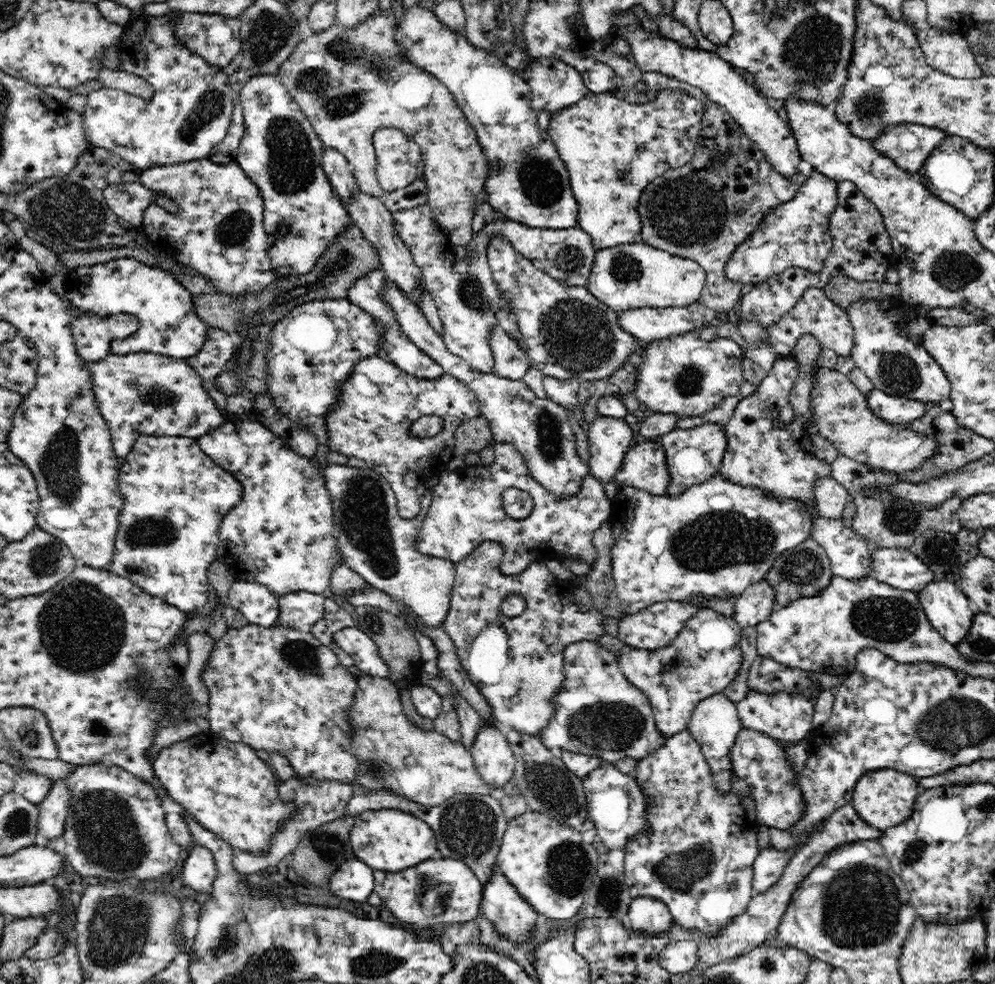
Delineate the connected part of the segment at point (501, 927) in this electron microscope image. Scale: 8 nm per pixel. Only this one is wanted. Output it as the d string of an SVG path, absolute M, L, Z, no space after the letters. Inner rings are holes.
M498 867L492 880L483 884L480 914L494 923L494 929L514 942L524 942L535 929L537 912L510 884Z

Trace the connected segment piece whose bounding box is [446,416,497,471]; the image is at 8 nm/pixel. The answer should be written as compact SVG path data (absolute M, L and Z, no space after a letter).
M476 416L476 418L464 420L455 432L455 447L446 470L458 470L464 466L466 454L479 452L486 447L492 447L496 441L490 426L488 426L488 421L484 417Z

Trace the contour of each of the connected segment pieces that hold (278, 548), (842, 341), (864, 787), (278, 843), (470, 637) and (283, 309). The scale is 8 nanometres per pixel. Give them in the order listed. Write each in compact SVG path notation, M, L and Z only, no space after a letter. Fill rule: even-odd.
M239 419L226 421L213 433L197 439L205 452L218 466L228 470L242 485L241 501L222 519L217 541L217 560L224 563L236 581L258 582L270 592L285 595L290 592L326 594L330 574L344 559L336 540L332 499L326 488L323 469L314 458L309 464L284 443L284 439L269 431L258 421Z
M810 287L804 292L799 302L789 314L782 316L778 322L772 322L768 328L770 342L776 354L782 357L793 358L797 340L803 334L816 337L820 344L834 350L840 356L850 356L854 344L854 329L847 312L830 300L821 287Z
M894 769L873 770L864 774L859 780L854 788L853 800L850 804L866 824L885 831L893 826L901 825L911 817L914 803L922 791L924 789L918 785L918 779L911 774Z
M294 776L289 780L282 781L278 786L278 794L285 802L294 802L297 805L297 812L290 817L285 825L281 826L281 832L278 832L272 841L270 841L270 852L268 854L243 853L242 850L234 849L232 865L238 873L248 876L259 870L264 870L267 866L278 864L286 855L296 850L299 842L304 838L308 831L313 831L320 825L332 822L346 815L346 804L354 794L353 785L346 785L338 781L318 781L316 779L306 779Z
M484 540L473 550L462 562L455 563L455 581L452 588L452 594L450 599L450 608L448 614L445 616L445 621L441 624L441 628L448 633L448 636L453 640L456 645L456 652L458 653L458 658L460 659L464 671L468 673L468 678L472 680L478 690L482 693L482 696L488 701L491 706L492 715L499 723L504 727L516 731L522 735L528 735L532 737L539 737L540 734L546 729L546 726L550 724L550 719L554 717L554 703L552 703L552 698L554 694L558 694L560 688L562 688L564 674L564 661L563 661L563 650L569 644L580 641L596 641L600 636L604 635L604 625L602 620L604 618L603 614L598 611L598 609L593 605L592 597L588 595L588 591L578 587L571 580L560 580L556 578L550 571L545 563L533 562L529 564L520 574L514 574L512 576L506 576L502 574L499 568L501 560L503 559L503 546L494 540ZM509 594L522 595L522 599L526 601L526 608L522 614L517 617L508 617L508 615L502 616L500 612L501 602L506 599L506 595Z
M356 225L345 228L345 233L334 241L328 250L320 257L318 264L308 274L290 275L272 282L258 294L240 295L230 297L214 293L212 295L194 295L194 307L198 316L210 327L222 329L233 337L242 335L248 327L256 325L278 323L282 318L289 316L298 306L323 299L346 299L347 290L353 282L364 278L372 270L380 270L382 263L369 240L364 238L361 230Z

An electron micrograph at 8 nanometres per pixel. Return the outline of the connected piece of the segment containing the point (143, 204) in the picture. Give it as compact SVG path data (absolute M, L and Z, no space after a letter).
M140 182L114 183L103 190L107 205L120 218L131 222L136 228L140 227L145 210L157 204L157 193L142 186Z

